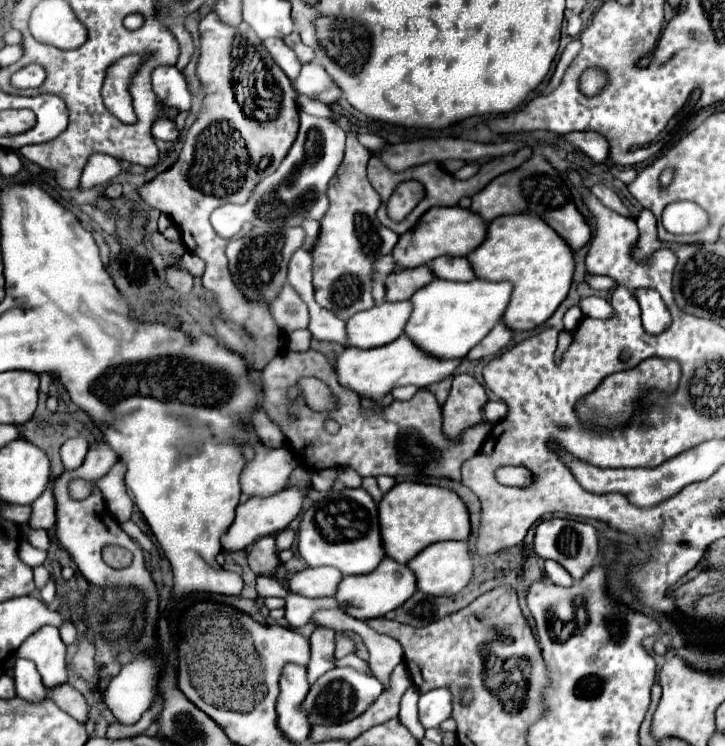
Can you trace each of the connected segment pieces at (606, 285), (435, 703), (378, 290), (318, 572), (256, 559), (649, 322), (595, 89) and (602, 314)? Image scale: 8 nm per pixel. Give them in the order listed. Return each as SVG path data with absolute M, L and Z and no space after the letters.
M587 274L586 282L596 290L613 290L616 283L608 276L598 274Z
M436 688L422 694L418 710L424 728L438 728L452 714L452 692L448 688Z
M374 272L372 280L374 280L374 300L376 300L376 304L382 304L384 302L384 294L386 294L386 290L384 290L384 276Z
M322 566L322 568L306 568L302 572L296 572L288 580L288 586L294 594L302 594L308 598L324 598L336 594L340 580L342 580L340 570L332 566Z
M264 536L264 538L260 538L260 540L252 546L252 550L250 550L250 554L248 554L248 564L250 564L252 568L268 566L268 564L272 562L272 558L274 558L274 552L276 552L274 536Z
M638 290L636 298L640 302L644 330L650 334L664 332L670 326L672 318L670 318L670 312L668 312L666 304L662 302L660 294L656 290Z
M592 66L584 70L580 76L580 92L584 92L586 96L598 96L606 84L608 84L608 76L602 68Z
M590 296L590 298L582 298L580 300L580 310L584 312L584 316L590 316L590 318L612 318L614 316L614 308L610 306L608 300L602 300L602 298L596 298L596 296Z

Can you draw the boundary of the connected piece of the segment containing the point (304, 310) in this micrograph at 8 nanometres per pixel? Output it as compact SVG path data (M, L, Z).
M286 284L276 302L270 306L270 314L274 316L276 324L284 334L298 330L298 328L308 328L310 316L308 316L308 306L302 302L302 298L296 294L296 290Z

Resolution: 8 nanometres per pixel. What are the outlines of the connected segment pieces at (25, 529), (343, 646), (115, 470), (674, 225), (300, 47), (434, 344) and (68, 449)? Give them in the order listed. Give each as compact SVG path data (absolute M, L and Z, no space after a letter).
M29 525L21 526L22 535L27 536L28 542L37 549L48 551L51 540L46 530L33 530Z
M338 632L336 634L336 652L334 652L334 656L336 658L344 658L350 652L354 652L354 642L350 638L346 638L344 634Z
M116 462L112 466L112 470L98 480L94 486L100 488L106 506L110 510L110 514L118 520L118 522L126 522L132 516L134 510L134 502L132 498L126 494L126 484L124 484L124 464Z
M674 202L664 208L662 224L670 234L696 234L708 226L708 214L694 202Z
M296 32L290 34L290 38L286 38L284 42L296 52L296 56L298 56L298 60L300 60L302 64L308 64L308 62L314 62L314 60L316 60L314 50L312 50L310 46L306 46L306 44L300 40L300 36L298 36Z
M476 278L472 282L452 282L452 280L436 280L428 286L420 288L412 298L412 316L406 326L406 334L416 342L416 346L424 346L428 354L436 354L438 358L464 358L470 348L474 348L494 326L500 322L512 294L510 282L488 282L482 278Z
M72 438L60 449L61 461L66 470L74 470L82 466L88 452L88 442L84 438Z

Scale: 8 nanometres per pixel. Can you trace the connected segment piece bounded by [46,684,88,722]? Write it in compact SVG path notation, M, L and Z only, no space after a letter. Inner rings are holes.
M60 684L54 688L46 690L48 698L66 714L70 714L72 718L76 718L78 722L84 722L88 716L88 706L86 706L86 698L74 690L70 684Z

